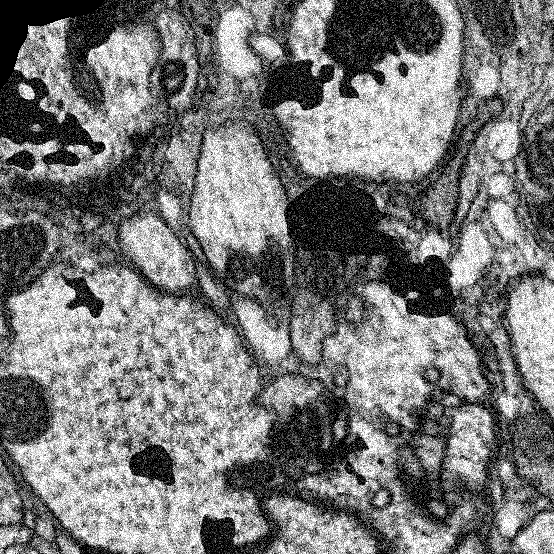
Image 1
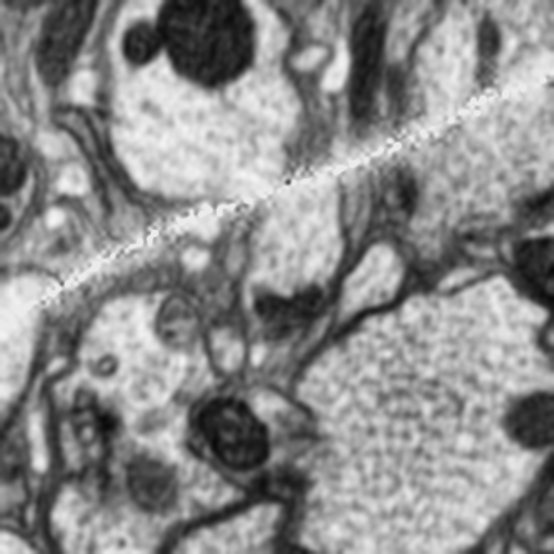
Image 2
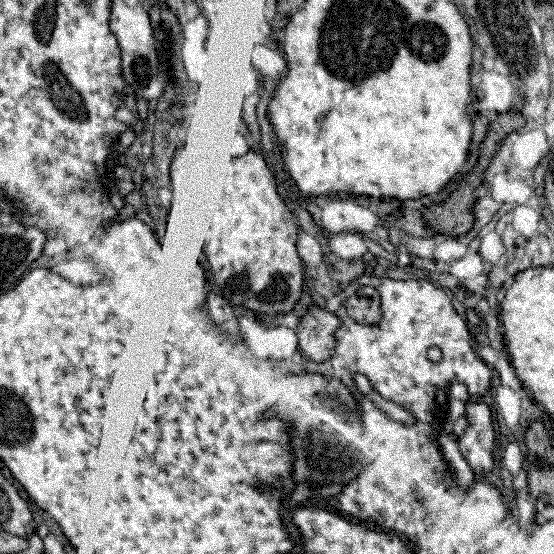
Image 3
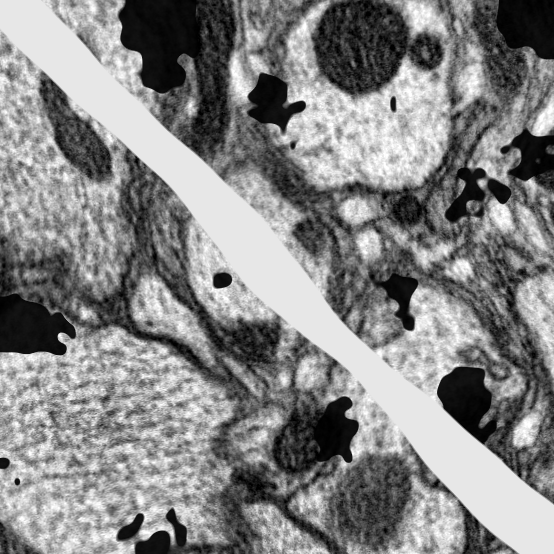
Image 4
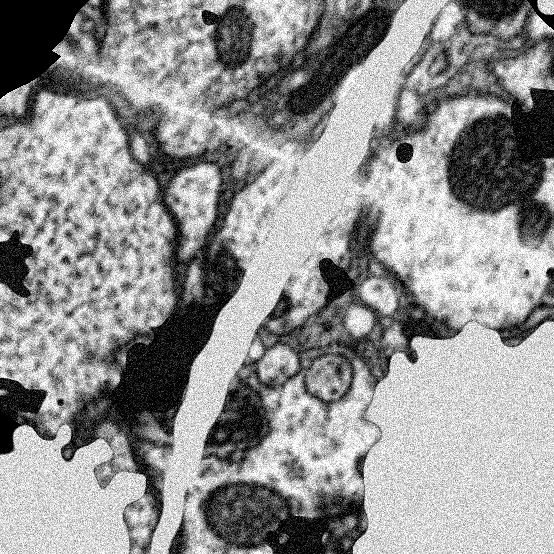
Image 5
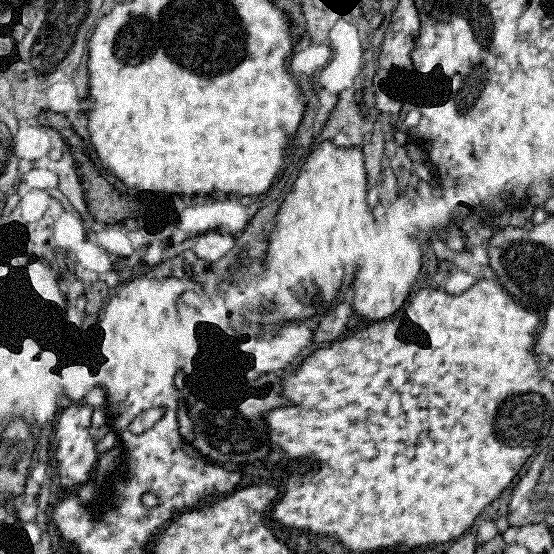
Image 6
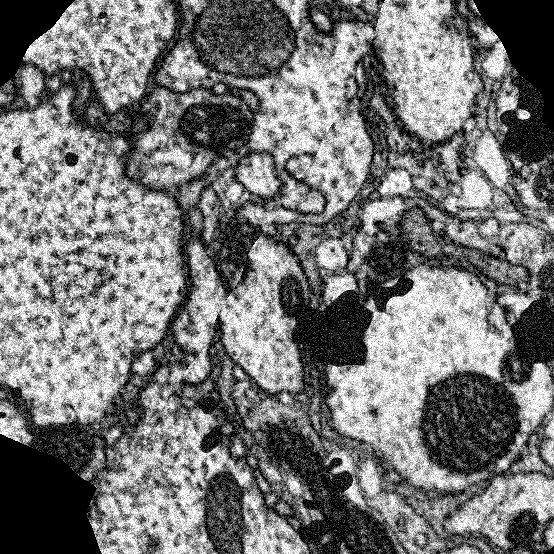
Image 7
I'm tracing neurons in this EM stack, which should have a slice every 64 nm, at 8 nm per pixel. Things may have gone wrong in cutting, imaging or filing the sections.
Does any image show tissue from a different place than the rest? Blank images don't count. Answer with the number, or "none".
none

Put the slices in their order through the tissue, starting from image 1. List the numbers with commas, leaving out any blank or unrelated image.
1, 6, 3, 2, 5, 4, 7

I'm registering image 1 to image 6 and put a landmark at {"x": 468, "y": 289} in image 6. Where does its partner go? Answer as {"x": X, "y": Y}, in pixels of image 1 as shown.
{"x": 76, "y": 271}

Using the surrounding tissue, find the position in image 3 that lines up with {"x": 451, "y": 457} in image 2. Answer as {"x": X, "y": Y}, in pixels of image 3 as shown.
{"x": 91, "y": 456}

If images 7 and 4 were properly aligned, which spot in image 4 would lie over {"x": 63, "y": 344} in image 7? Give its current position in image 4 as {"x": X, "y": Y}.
{"x": 32, "y": 380}

